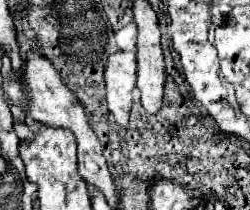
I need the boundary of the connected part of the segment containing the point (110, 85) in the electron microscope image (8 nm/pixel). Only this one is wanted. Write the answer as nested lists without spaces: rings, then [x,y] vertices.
[[[133,52],[111,54],[105,68],[107,106],[121,128],[129,126],[129,112],[133,106],[133,90],[137,80],[137,62]]]

